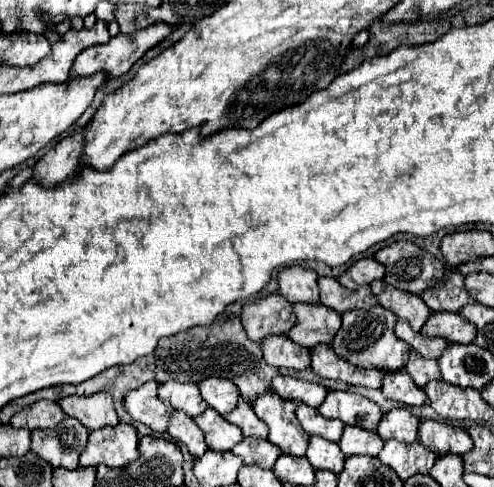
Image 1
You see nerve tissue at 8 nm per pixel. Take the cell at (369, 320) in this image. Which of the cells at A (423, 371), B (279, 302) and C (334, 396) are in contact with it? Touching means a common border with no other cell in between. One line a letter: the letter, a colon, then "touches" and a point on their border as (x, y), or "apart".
A: touches (407, 359)
B: apart
C: apart

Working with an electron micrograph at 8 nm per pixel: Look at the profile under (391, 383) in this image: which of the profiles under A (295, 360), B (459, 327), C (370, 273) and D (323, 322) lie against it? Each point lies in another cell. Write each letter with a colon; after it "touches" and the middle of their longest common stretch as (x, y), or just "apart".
A: apart
B: apart
C: apart
D: apart

